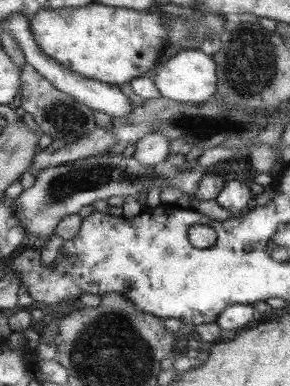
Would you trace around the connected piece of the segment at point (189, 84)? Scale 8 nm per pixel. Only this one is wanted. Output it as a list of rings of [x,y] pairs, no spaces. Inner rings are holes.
[[[185,49],[157,68],[154,80],[162,96],[169,100],[185,104],[203,104],[217,90],[217,66],[213,57],[203,54],[199,49]]]

